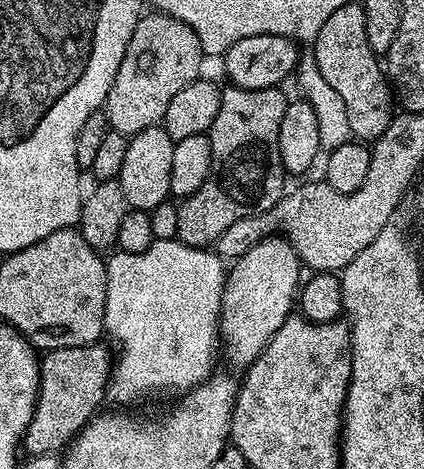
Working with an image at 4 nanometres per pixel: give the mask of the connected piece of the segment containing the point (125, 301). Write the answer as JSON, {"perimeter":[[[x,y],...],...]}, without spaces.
{"perimeter":[[[154,240],[151,242],[151,246],[149,246],[145,251],[141,251],[140,253],[125,253],[120,252],[119,256],[119,269],[114,269],[114,267],[108,268],[107,271],[107,294],[105,295],[105,315],[103,316],[103,328],[105,330],[106,336],[109,338],[112,337],[113,340],[119,344],[119,353],[117,349],[117,356],[113,361],[113,368],[111,371],[111,383],[109,386],[109,397],[110,400],[115,400],[119,407],[127,407],[123,405],[127,405],[130,401],[135,401],[138,397],[147,397],[150,393],[159,393],[162,389],[179,389],[178,391],[186,391],[189,389],[195,388],[196,385],[202,385],[204,381],[207,380],[208,377],[211,376],[213,370],[216,368],[215,365],[215,352],[218,354],[221,349],[221,338],[219,336],[219,312],[221,311],[221,299],[223,298],[223,285],[227,282],[227,273],[225,272],[225,261],[224,258],[220,257],[218,253],[212,251],[210,248],[206,249],[198,249],[197,247],[189,247],[185,244],[185,242],[181,240],[173,240],[173,241],[157,241]]]}

